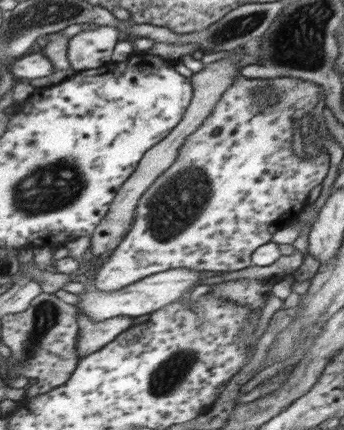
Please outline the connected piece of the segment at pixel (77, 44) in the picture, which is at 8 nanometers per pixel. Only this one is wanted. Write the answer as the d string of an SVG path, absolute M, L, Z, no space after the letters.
M92 26L70 38L68 62L76 72L98 68L110 62L118 42L116 27Z

